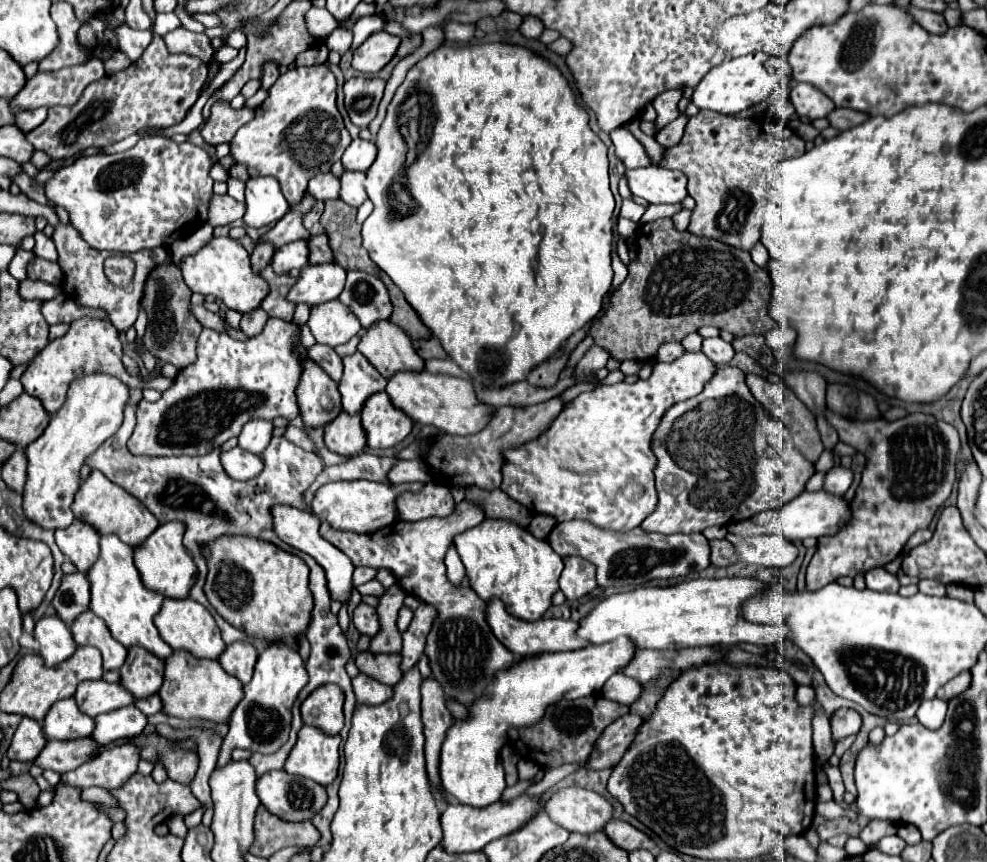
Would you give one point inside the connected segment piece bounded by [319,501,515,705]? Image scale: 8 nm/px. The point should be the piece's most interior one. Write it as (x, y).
(464, 655)

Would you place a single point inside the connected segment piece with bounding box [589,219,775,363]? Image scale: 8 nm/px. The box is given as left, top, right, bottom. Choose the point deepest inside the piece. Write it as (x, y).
(673, 288)

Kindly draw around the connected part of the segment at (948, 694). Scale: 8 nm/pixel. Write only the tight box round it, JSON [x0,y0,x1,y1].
[937,671,971,701]

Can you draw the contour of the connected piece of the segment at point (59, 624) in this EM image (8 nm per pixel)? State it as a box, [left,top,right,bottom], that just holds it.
[33,615,75,667]

